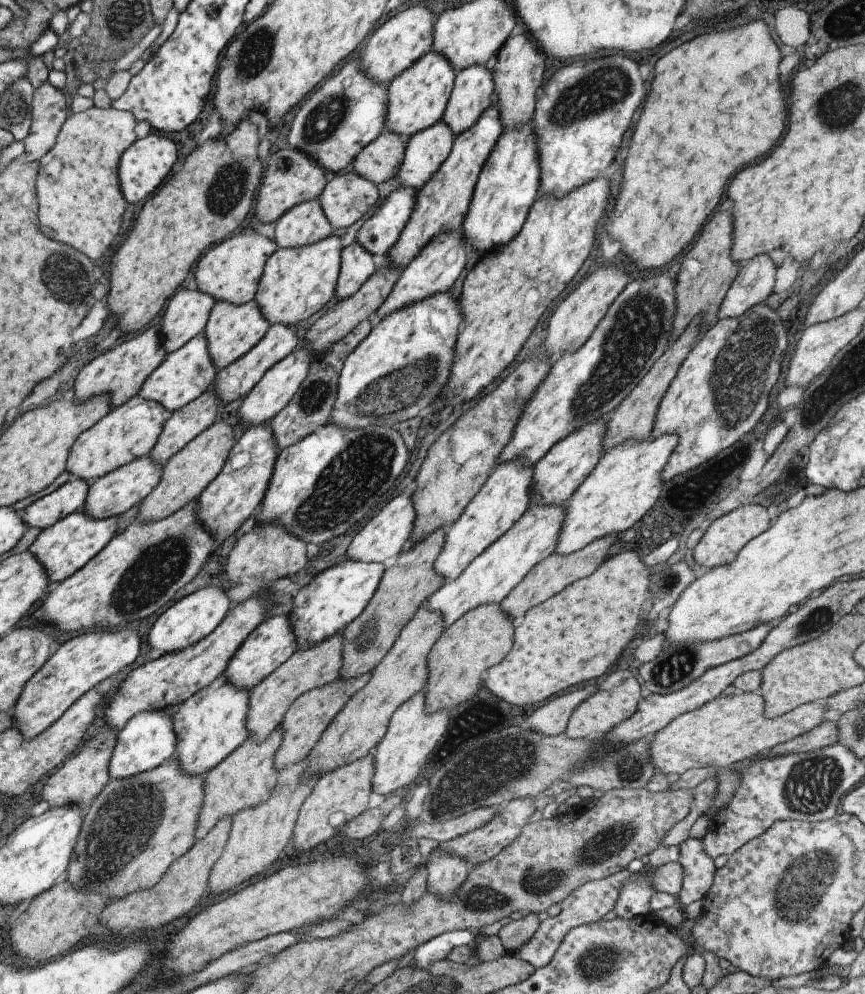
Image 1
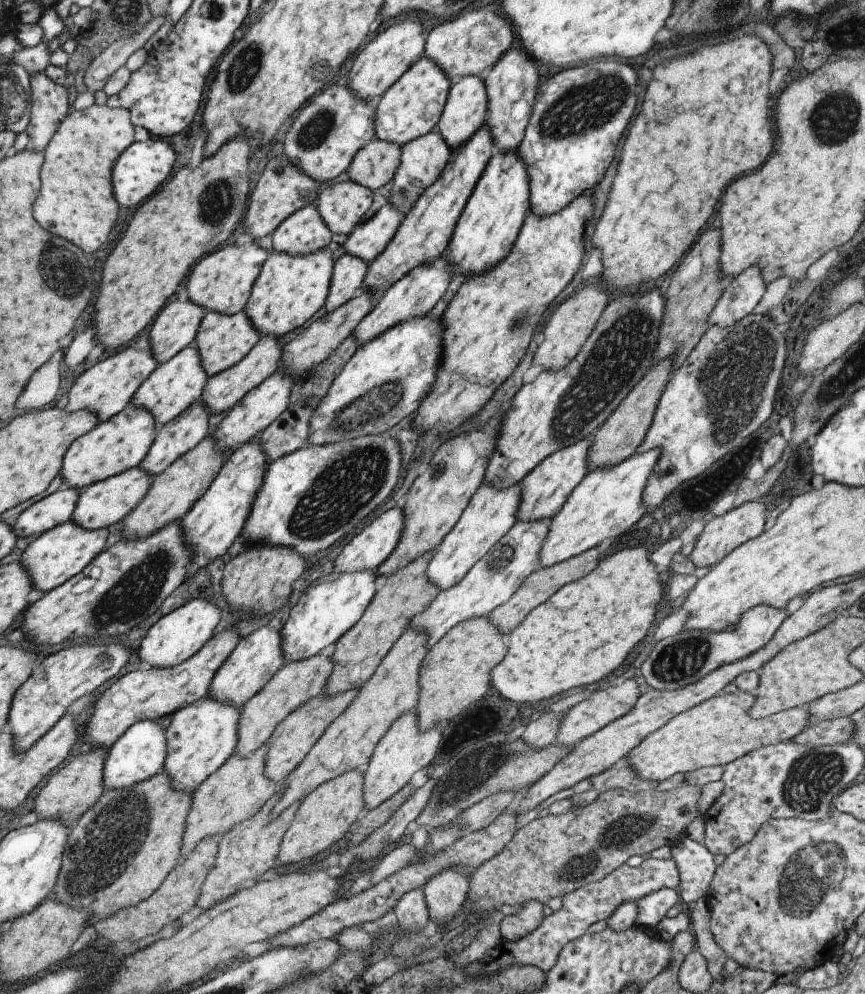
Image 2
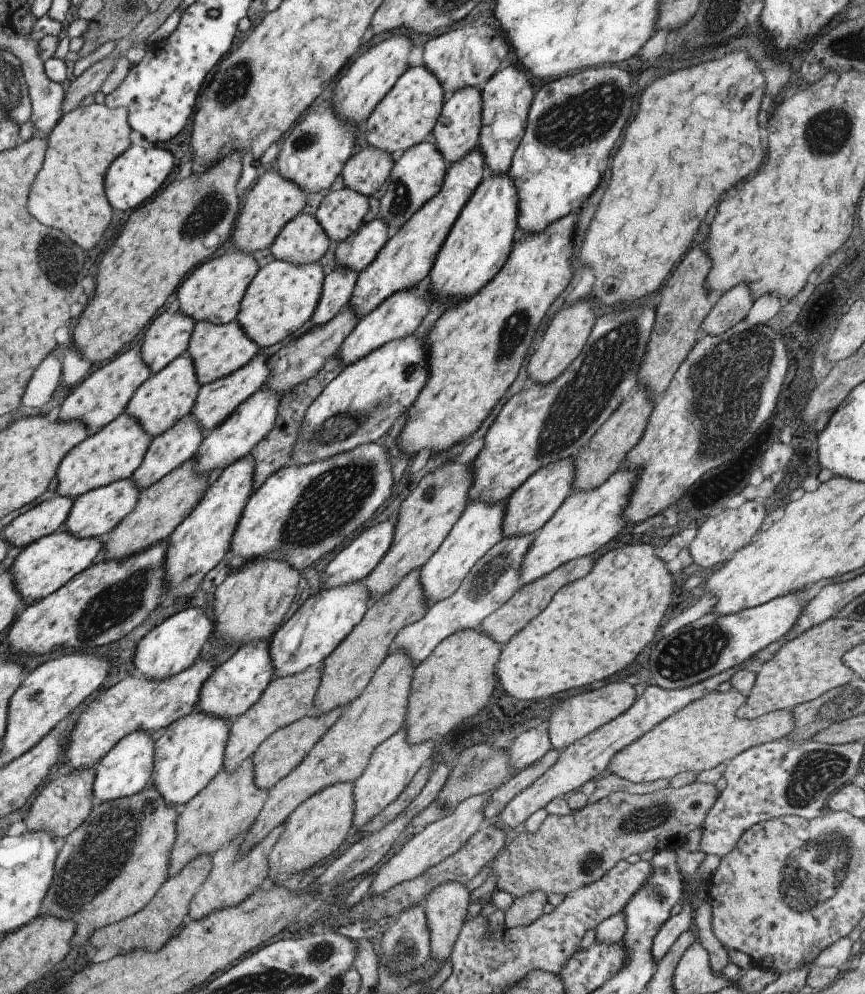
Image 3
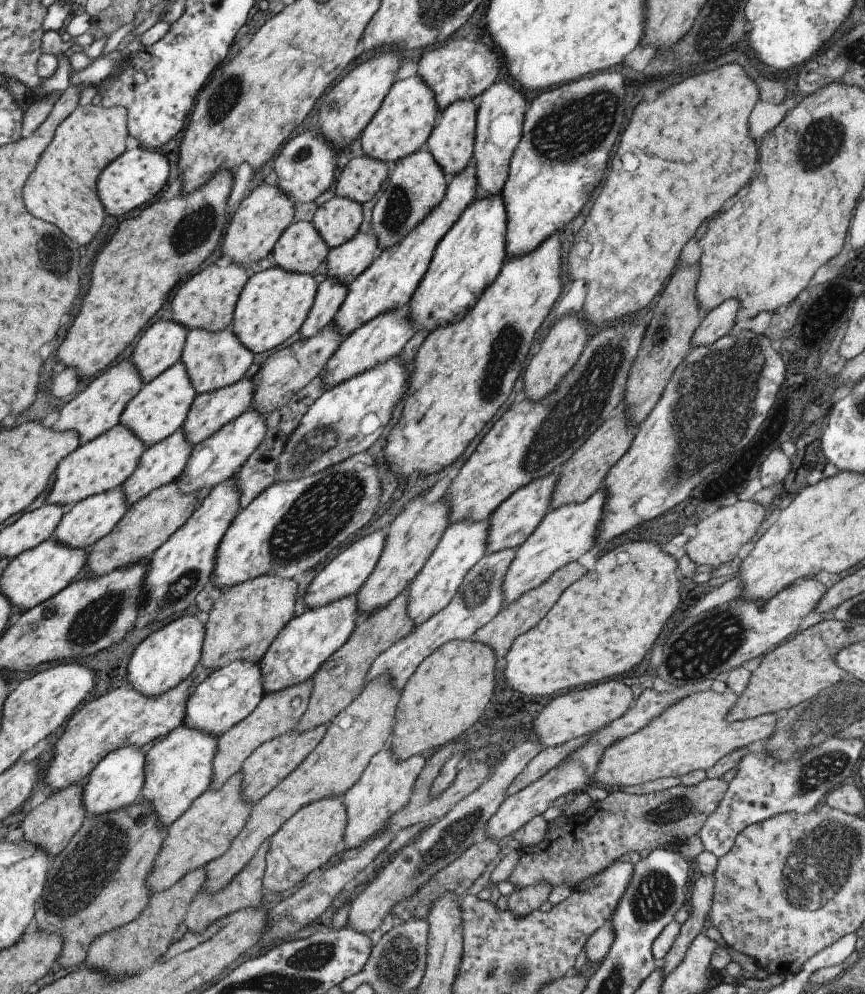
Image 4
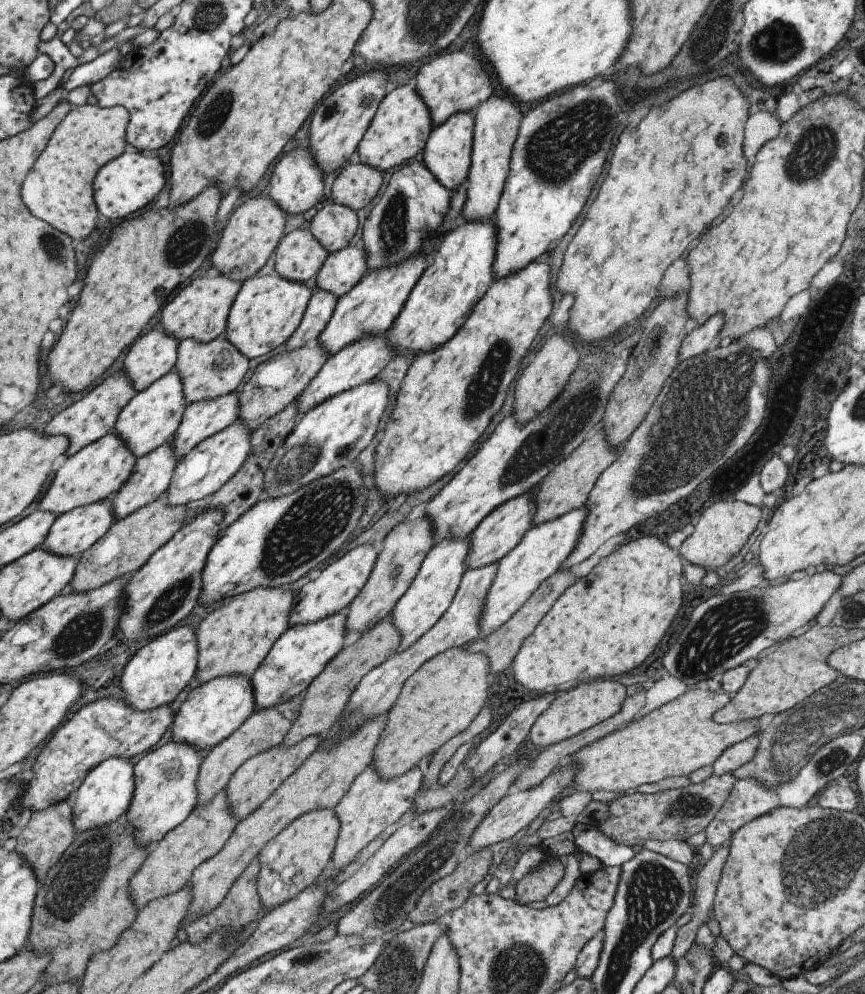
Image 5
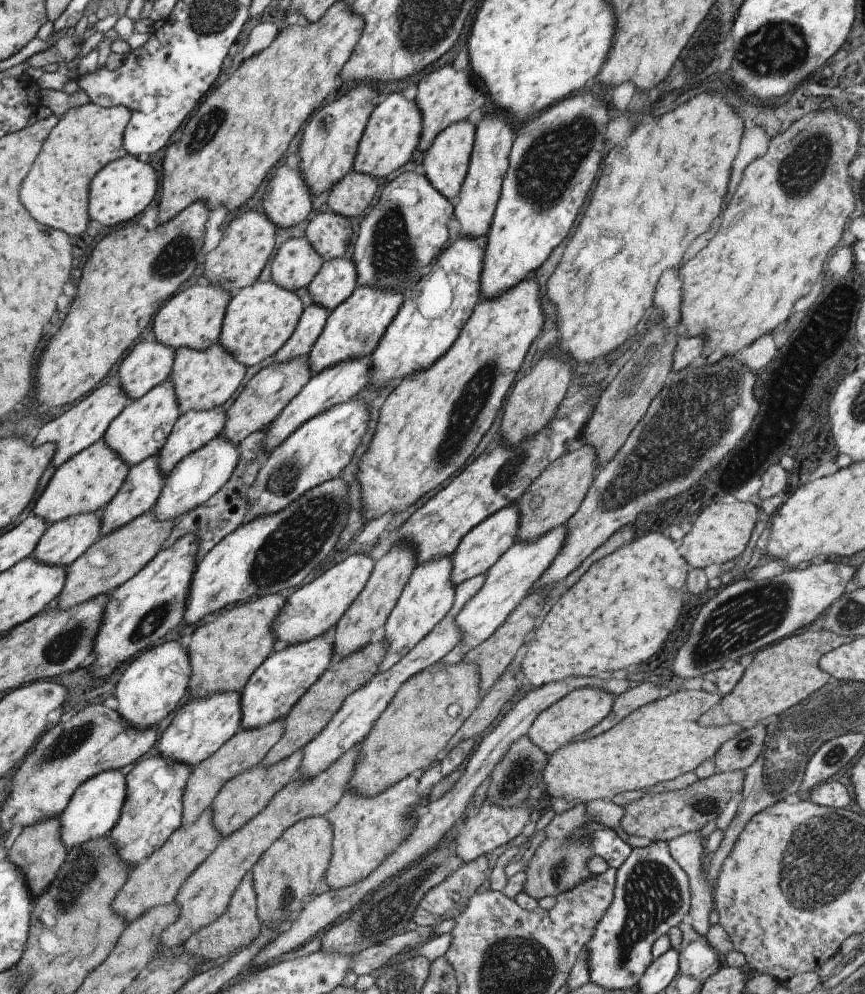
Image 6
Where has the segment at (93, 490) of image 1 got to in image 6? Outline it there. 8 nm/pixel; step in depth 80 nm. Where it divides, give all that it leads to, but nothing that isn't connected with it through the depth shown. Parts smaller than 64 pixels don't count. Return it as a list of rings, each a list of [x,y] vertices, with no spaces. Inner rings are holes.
[[[99,512],[81,513],[51,523],[31,551],[38,563],[67,568],[100,536]]]

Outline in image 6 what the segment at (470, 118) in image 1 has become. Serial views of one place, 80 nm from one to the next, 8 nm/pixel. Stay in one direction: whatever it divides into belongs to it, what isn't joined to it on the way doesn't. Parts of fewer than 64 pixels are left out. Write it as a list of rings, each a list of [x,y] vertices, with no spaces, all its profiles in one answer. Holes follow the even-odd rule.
[[[467,120],[450,124],[437,134],[431,146],[418,161],[419,169],[425,175],[429,184],[450,203],[454,202],[455,196],[459,192],[461,183],[465,178],[474,143],[475,129],[475,125],[470,124]]]

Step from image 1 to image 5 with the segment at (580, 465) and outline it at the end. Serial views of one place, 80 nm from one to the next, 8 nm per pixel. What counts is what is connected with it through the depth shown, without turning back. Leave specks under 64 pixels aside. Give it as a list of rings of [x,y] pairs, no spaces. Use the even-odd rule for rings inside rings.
[[[528,491],[499,505],[468,534],[468,551],[464,558],[465,571],[496,563],[520,541],[523,533],[529,528],[534,515],[535,491]]]

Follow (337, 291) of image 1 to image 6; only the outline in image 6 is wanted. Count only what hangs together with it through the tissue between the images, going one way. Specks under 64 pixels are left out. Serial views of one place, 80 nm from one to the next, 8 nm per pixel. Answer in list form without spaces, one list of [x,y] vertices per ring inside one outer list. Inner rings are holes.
[[[315,303],[303,309],[295,330],[274,354],[272,364],[286,363],[291,359],[307,355],[321,334],[328,313],[322,306]]]

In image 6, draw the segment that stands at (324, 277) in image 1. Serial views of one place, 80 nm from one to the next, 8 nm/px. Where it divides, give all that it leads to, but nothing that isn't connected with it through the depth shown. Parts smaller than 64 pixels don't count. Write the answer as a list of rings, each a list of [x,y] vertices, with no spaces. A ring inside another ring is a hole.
[[[255,281],[240,288],[227,303],[217,344],[245,368],[275,354],[291,336],[303,312],[295,292],[278,287],[273,281]]]

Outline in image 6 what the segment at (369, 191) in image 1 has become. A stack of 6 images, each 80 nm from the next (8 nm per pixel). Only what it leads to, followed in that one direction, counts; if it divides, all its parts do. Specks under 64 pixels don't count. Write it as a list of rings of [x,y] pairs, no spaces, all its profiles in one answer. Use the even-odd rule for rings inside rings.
[[[333,211],[317,213],[305,228],[305,238],[323,263],[341,258],[351,240],[351,226],[346,217]]]

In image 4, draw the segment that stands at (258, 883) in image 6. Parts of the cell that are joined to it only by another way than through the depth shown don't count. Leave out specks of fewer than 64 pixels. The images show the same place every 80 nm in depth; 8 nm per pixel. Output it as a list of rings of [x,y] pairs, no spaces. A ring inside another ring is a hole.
[[[328,797],[309,803],[290,816],[279,830],[270,836],[264,856],[262,887],[269,892],[285,892],[289,888],[296,888],[297,884],[323,868],[323,864],[333,854],[340,853],[339,846],[346,825],[344,808],[339,797]]]

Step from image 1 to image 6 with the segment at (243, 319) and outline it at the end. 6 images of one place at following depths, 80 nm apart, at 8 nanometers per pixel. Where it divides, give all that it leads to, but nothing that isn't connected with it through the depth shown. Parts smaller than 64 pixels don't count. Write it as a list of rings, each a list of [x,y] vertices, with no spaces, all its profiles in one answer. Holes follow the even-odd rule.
[[[215,342],[204,351],[185,347],[175,349],[168,379],[172,383],[179,414],[183,414],[187,411],[208,411],[220,407],[239,388],[243,376],[245,367]]]

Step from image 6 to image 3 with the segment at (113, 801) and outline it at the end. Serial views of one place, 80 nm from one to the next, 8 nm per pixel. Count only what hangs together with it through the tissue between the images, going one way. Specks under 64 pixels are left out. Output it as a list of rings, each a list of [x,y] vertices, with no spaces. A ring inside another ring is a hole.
[[[137,731],[129,733],[117,741],[116,745],[105,753],[95,764],[94,779],[92,780],[93,802],[106,803],[131,797],[135,793],[150,785],[152,777],[154,742],[149,740],[149,735]]]

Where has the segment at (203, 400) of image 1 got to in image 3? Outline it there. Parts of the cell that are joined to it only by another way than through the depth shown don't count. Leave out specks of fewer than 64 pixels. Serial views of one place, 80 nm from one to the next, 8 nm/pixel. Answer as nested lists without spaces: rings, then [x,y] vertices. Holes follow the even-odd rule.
[[[186,416],[164,433],[161,433],[159,437],[152,438],[141,459],[140,465],[130,476],[132,484],[139,491],[143,491],[157,481],[160,481],[165,475],[171,473],[174,468],[177,468],[181,463],[194,456],[203,436],[203,430],[196,424],[194,417]]]

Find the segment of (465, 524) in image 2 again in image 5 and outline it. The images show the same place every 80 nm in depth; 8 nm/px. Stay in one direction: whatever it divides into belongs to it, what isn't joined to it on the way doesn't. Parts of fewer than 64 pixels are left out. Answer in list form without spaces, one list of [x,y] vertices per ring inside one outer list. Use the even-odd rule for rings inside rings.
[[[468,536],[465,539],[445,539],[435,543],[423,557],[415,578],[395,603],[390,612],[390,623],[400,638],[396,652],[409,648],[422,634],[429,630],[447,610],[465,572],[464,558],[468,551]]]

